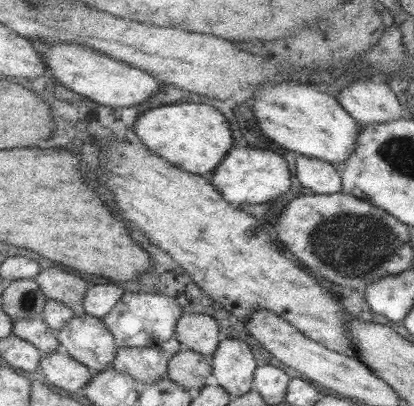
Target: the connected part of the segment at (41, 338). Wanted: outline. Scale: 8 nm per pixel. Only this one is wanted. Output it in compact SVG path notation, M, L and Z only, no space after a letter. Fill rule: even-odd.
M41 316L27 320L16 320L13 335L27 339L42 350L43 354L54 353L62 349L57 332L51 328Z

